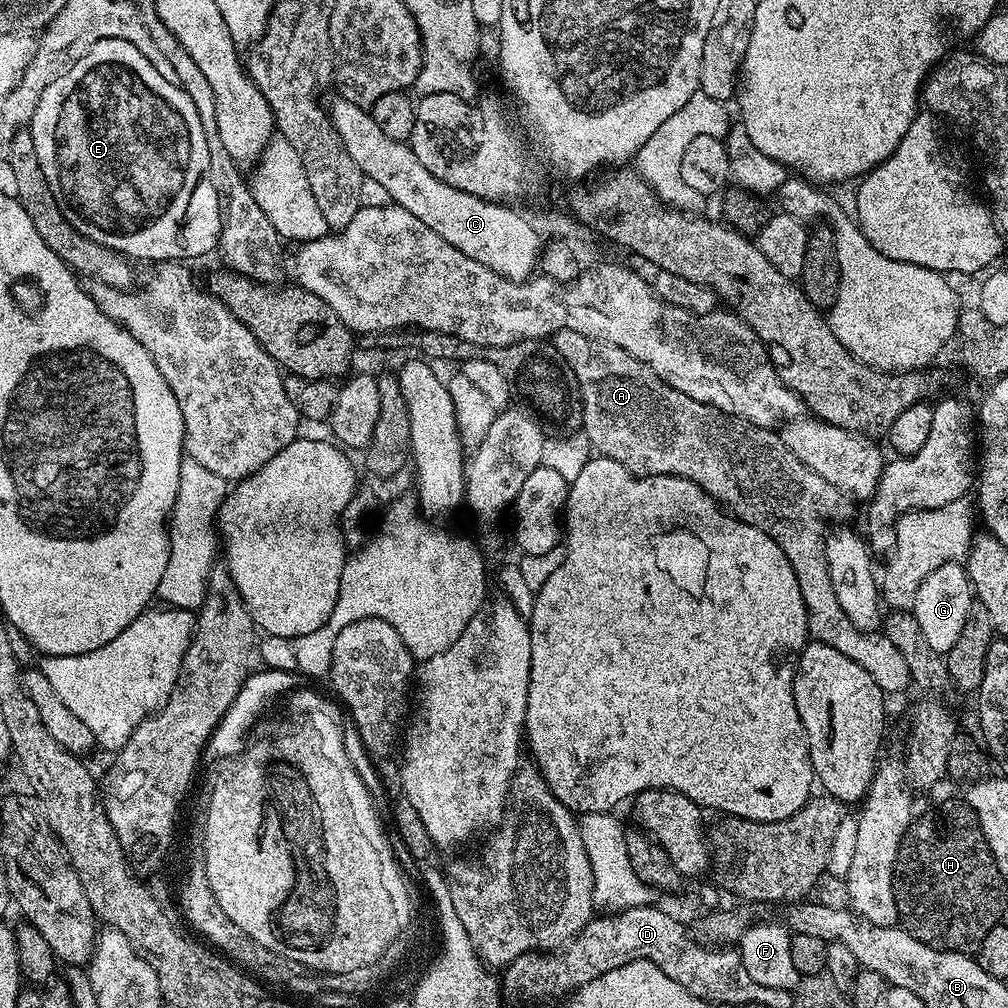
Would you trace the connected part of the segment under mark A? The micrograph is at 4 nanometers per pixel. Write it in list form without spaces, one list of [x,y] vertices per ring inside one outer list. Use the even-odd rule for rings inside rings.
[[[561,330],[561,332],[556,333],[554,343],[556,343],[557,354],[561,356],[559,359],[562,361],[563,367],[567,369],[567,371],[568,368],[572,371],[572,376],[576,379],[577,386],[580,387],[580,412],[584,415],[584,427],[582,427],[582,432],[588,437],[591,447],[595,449],[599,455],[610,458],[614,462],[618,462],[627,472],[631,472],[634,476],[681,476],[682,478],[686,478],[690,482],[697,484],[710,499],[716,501],[717,505],[723,508],[725,513],[735,516],[736,519],[746,522],[750,526],[762,530],[770,538],[774,538],[774,542],[778,542],[782,554],[786,554],[789,569],[796,575],[796,586],[799,588],[802,598],[804,599],[804,610],[808,622],[809,637],[811,637],[815,643],[834,646],[834,650],[846,654],[846,658],[850,658],[850,662],[858,662],[858,666],[862,666],[862,670],[866,670],[866,674],[870,674],[870,678],[874,678],[874,682],[878,682],[878,686],[886,694],[900,692],[911,682],[912,676],[914,676],[913,669],[909,668],[902,651],[898,650],[897,646],[894,646],[894,642],[884,634],[878,634],[873,640],[867,640],[867,638],[864,637],[863,627],[858,626],[854,622],[850,622],[850,618],[846,618],[846,613],[842,611],[842,606],[838,606],[838,598],[834,598],[834,586],[830,586],[830,570],[826,566],[824,537],[833,522],[847,521],[844,519],[848,516],[847,502],[849,503],[849,501],[846,499],[845,493],[839,492],[834,486],[830,486],[830,482],[826,482],[826,478],[818,478],[818,474],[814,474],[814,470],[810,470],[805,466],[805,464],[780,441],[779,435],[777,435],[773,429],[759,428],[758,426],[754,426],[749,420],[743,420],[737,416],[732,416],[728,412],[718,410],[713,404],[703,404],[694,398],[690,398],[686,394],[682,394],[678,390],[674,390],[674,386],[670,386],[662,377],[658,374],[654,374],[654,370],[650,370],[650,366],[646,366],[638,358],[626,354],[626,350],[622,350],[613,344],[607,344],[605,340],[589,340],[587,336],[578,334],[574,330]]]

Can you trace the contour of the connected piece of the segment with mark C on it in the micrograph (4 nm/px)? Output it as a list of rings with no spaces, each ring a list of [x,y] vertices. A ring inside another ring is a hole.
[[[336,98],[332,105],[327,105],[326,111],[338,138],[346,146],[346,154],[354,158],[365,177],[374,179],[386,190],[391,203],[402,210],[410,210],[418,222],[426,222],[426,226],[430,226],[438,238],[446,238],[454,250],[462,250],[466,258],[482,262],[482,266],[494,270],[502,278],[523,282],[537,271],[542,239],[526,222],[523,211],[515,212],[507,208],[507,203],[483,200],[474,194],[466,194],[466,190],[446,186],[446,182],[434,178],[434,174],[418,162],[418,154],[414,154],[405,141],[382,134],[369,109]]]

